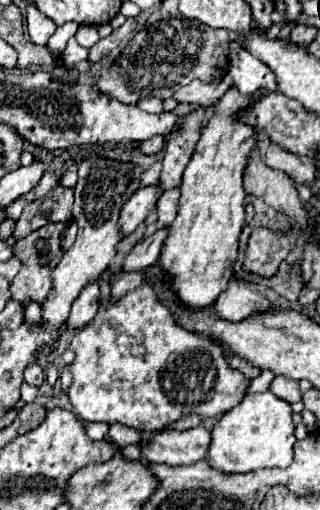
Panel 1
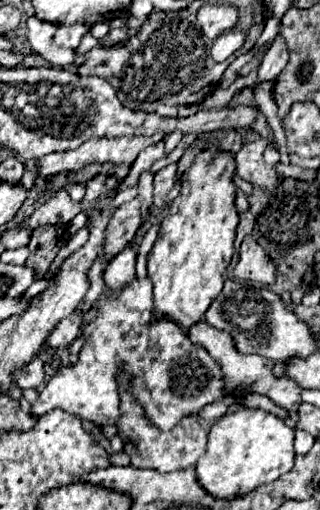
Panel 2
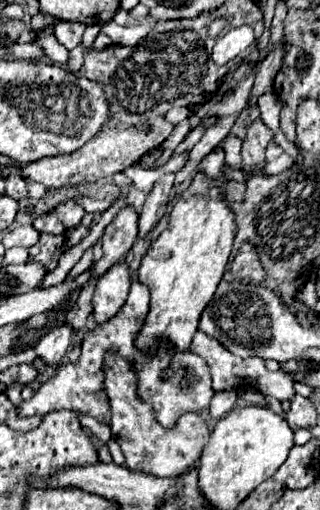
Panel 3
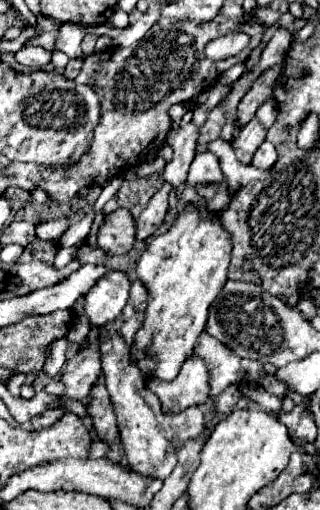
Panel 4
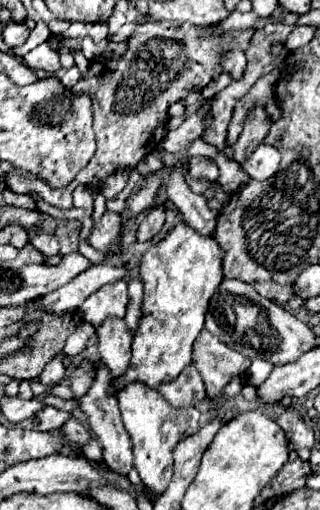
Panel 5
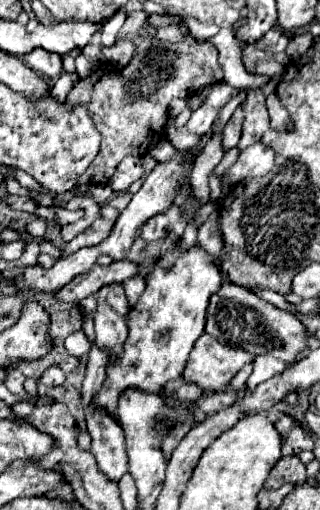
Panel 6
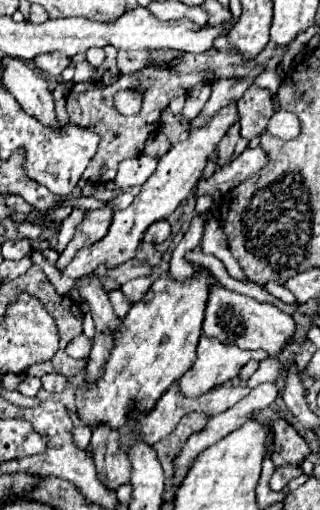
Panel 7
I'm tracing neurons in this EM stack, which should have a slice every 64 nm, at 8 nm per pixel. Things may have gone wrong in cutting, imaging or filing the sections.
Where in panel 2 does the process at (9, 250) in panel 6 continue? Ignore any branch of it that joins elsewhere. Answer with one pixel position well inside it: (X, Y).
(12, 257)

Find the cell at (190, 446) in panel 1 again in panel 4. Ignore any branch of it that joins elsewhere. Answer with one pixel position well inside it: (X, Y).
(151, 437)

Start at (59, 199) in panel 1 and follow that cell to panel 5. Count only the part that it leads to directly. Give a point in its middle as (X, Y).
(47, 245)

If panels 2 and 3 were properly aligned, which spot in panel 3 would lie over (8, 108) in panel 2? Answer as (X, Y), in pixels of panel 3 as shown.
(10, 104)

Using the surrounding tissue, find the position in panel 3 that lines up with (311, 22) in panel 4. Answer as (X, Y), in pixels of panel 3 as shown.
(308, 12)

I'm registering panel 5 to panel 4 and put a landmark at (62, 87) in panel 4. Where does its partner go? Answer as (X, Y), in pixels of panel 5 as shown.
(63, 88)

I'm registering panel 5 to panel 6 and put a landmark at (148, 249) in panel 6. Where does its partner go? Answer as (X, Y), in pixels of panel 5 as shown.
(147, 250)

